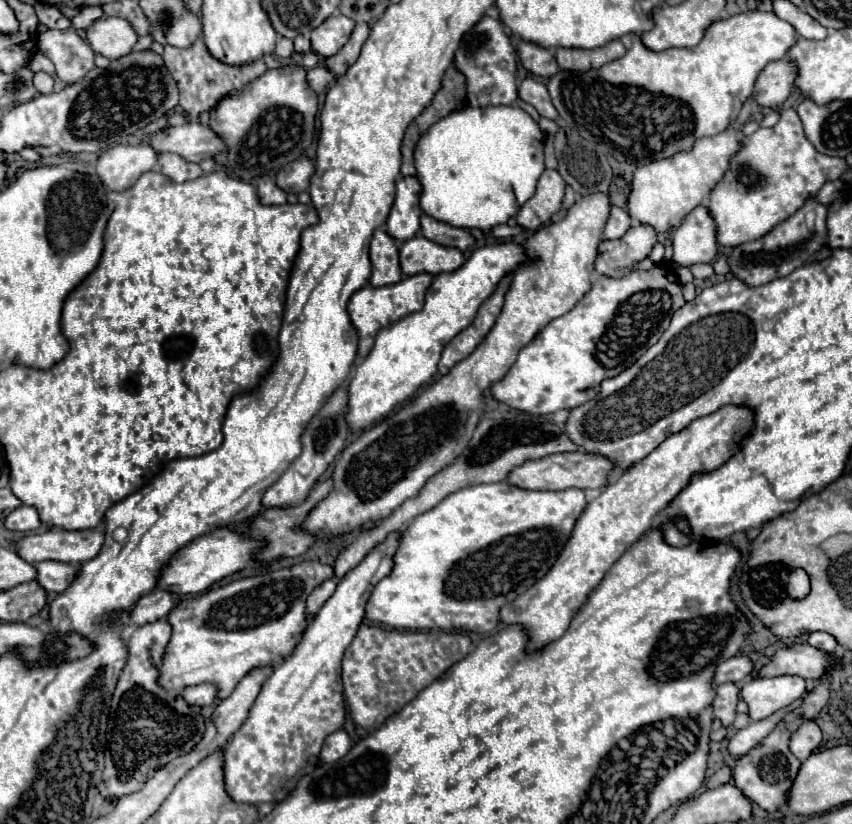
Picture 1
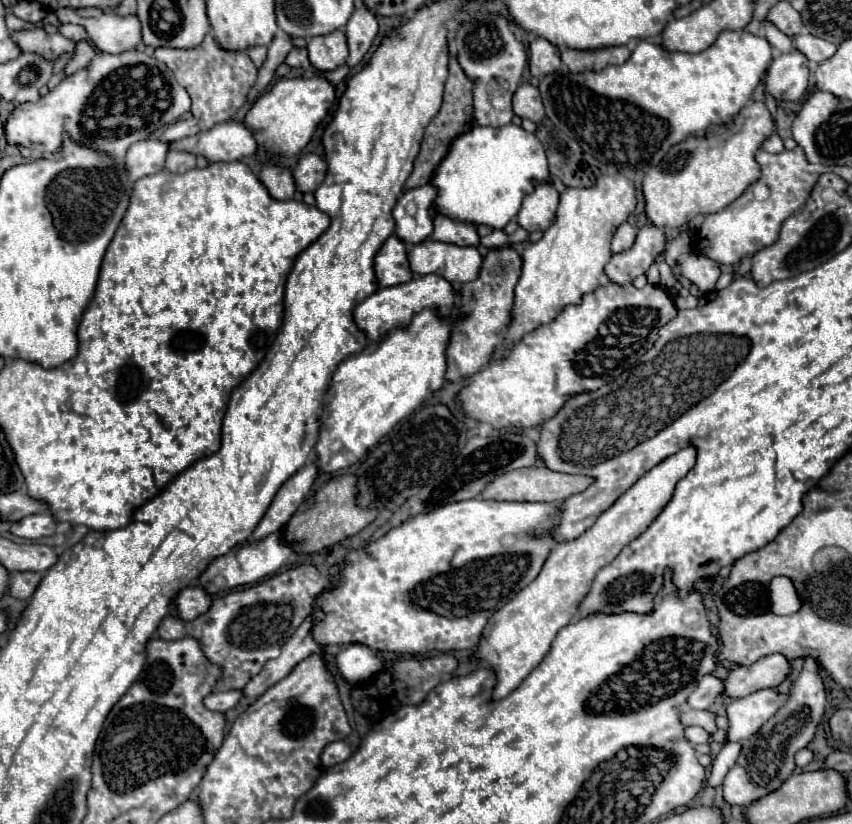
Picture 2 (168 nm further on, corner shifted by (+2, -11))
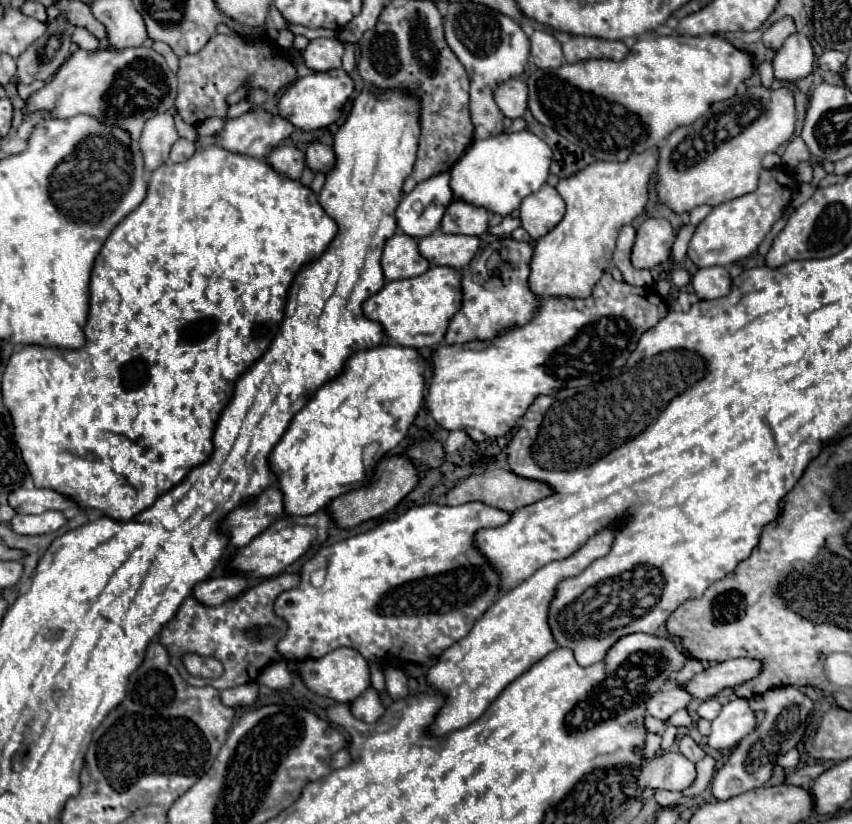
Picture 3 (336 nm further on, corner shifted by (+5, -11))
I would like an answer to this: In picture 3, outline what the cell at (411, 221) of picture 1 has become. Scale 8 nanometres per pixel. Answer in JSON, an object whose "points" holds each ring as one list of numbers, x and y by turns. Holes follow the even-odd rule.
{"points":[[439,173,423,183,417,183,411,193,403,195,395,213,397,225,403,229,403,233,421,239,439,229,447,203,453,199,449,181,449,173]]}

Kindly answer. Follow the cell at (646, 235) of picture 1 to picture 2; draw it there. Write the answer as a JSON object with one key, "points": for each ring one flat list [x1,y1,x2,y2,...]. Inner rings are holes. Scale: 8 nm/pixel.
{"points":[[644,225,642,229,638,229,634,247,630,247,630,251,612,255,610,263,604,267,604,273,612,283,618,285,632,283,638,275,648,271,654,259,664,251,664,245,666,245,666,233,662,229]]}

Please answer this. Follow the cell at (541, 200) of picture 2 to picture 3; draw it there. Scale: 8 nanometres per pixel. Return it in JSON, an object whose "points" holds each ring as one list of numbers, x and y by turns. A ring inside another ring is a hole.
{"points":[[545,183,537,193,523,199,519,211,523,229,531,235,533,241,537,241,563,219,565,201,555,187]]}

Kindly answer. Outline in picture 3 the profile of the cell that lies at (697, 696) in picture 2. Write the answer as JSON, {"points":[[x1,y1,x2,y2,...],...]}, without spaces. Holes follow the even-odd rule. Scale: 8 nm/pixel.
{"points":[[665,687,661,691,657,691,655,695,647,697,647,713,659,719,667,719,671,713,675,713,677,709,685,709,687,703,691,703,691,695,679,687]]}

